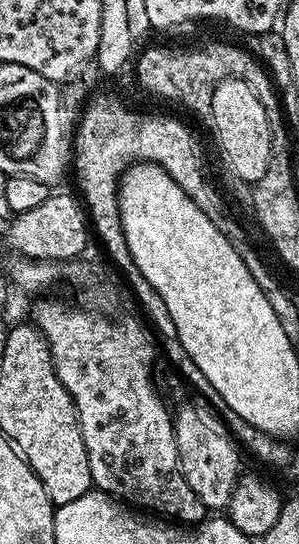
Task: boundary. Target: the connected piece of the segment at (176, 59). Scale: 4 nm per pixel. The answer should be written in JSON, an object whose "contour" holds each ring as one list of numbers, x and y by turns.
{"contour":[[209,41,189,48,149,47,137,61,137,81,147,92,181,103,193,111,208,112,216,85,227,79,245,80,264,107,267,103,281,102,263,63,249,49,227,41]]}

